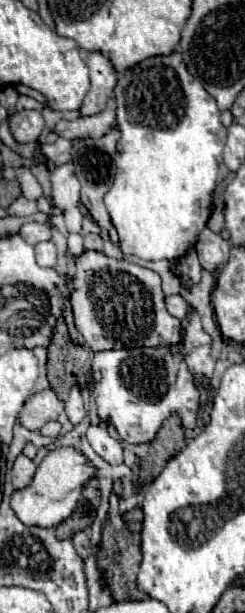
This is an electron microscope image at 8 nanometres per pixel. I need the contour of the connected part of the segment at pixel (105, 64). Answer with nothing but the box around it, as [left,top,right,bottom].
[79,53,117,117]

